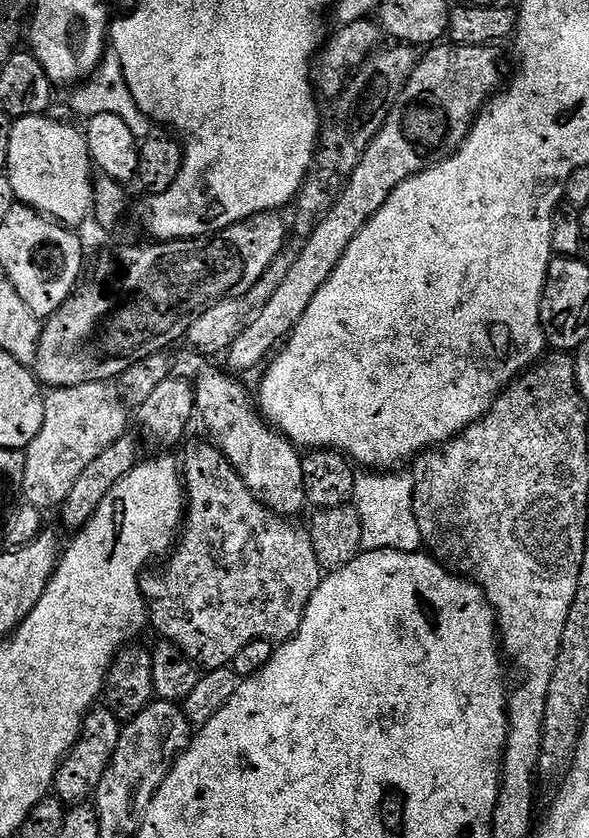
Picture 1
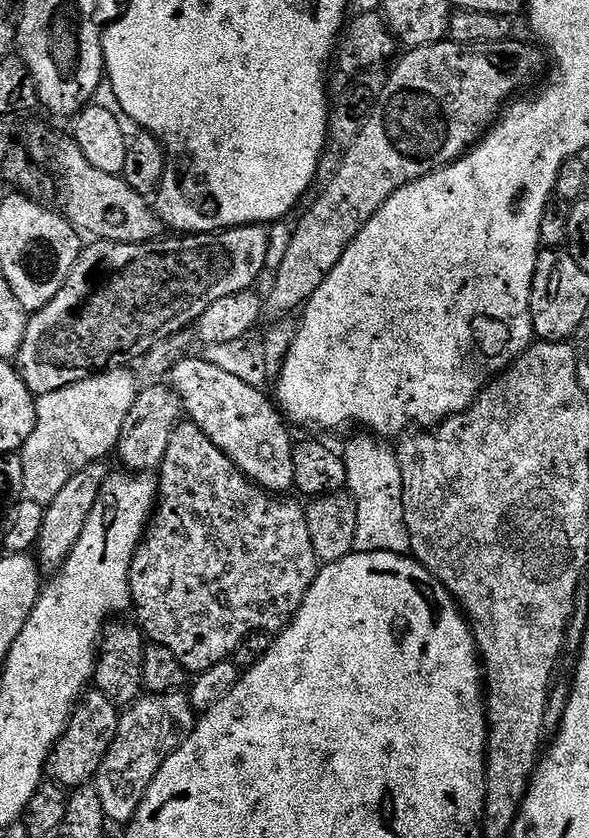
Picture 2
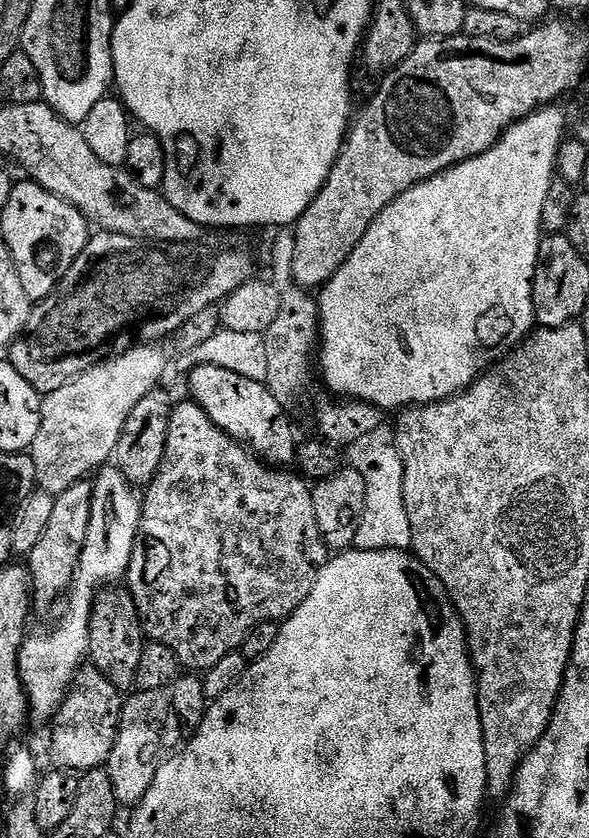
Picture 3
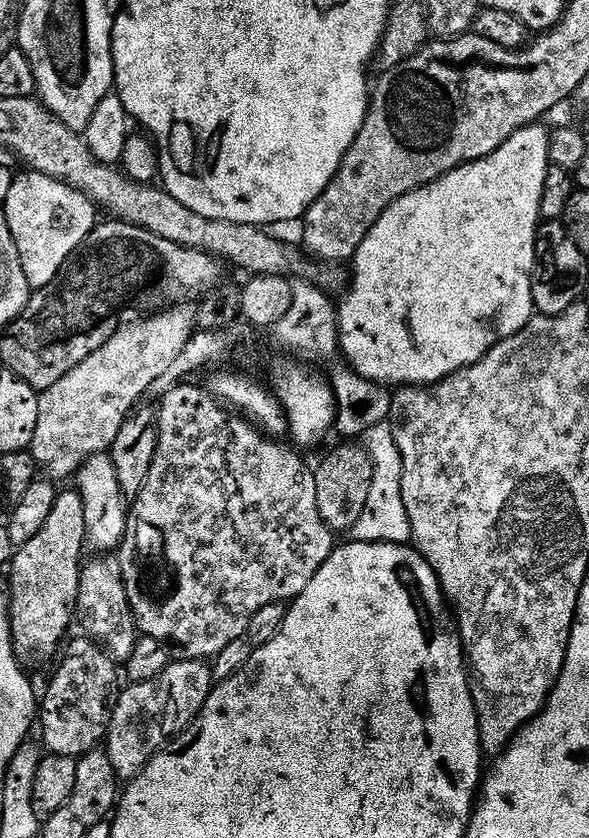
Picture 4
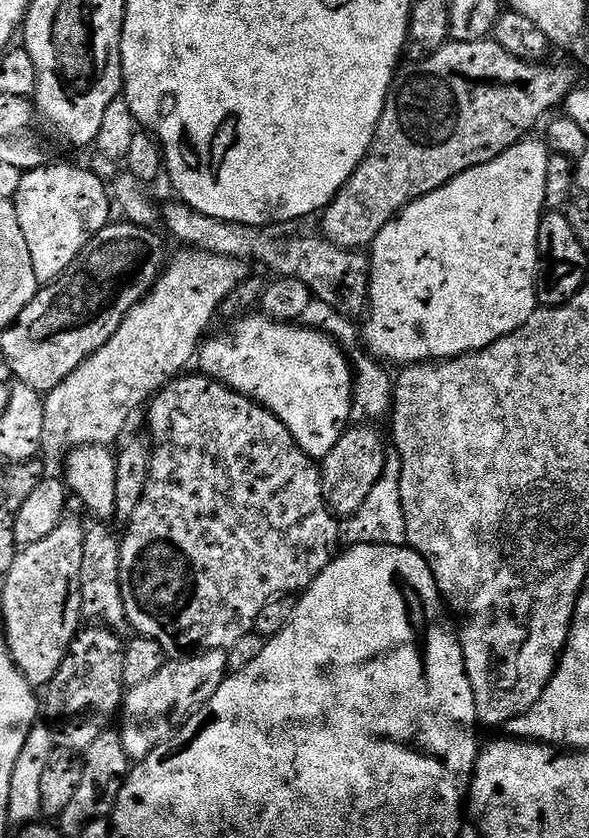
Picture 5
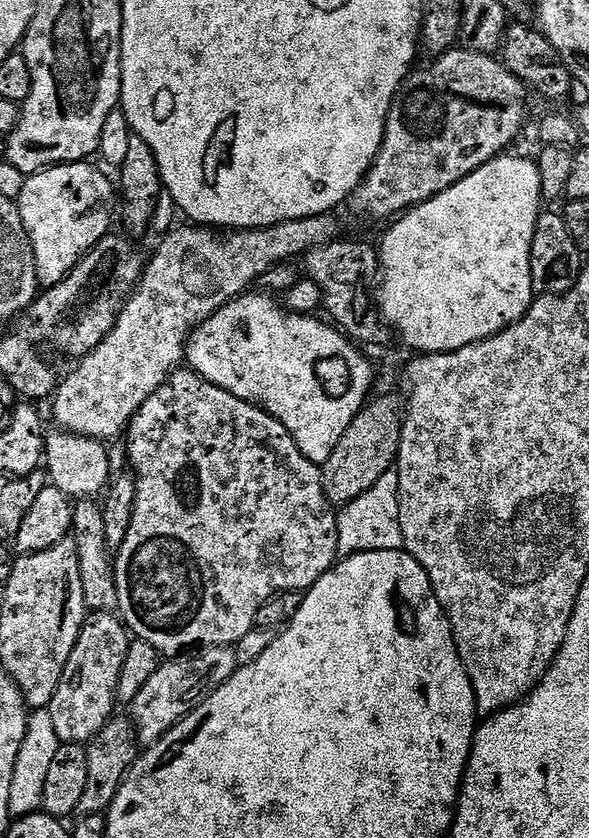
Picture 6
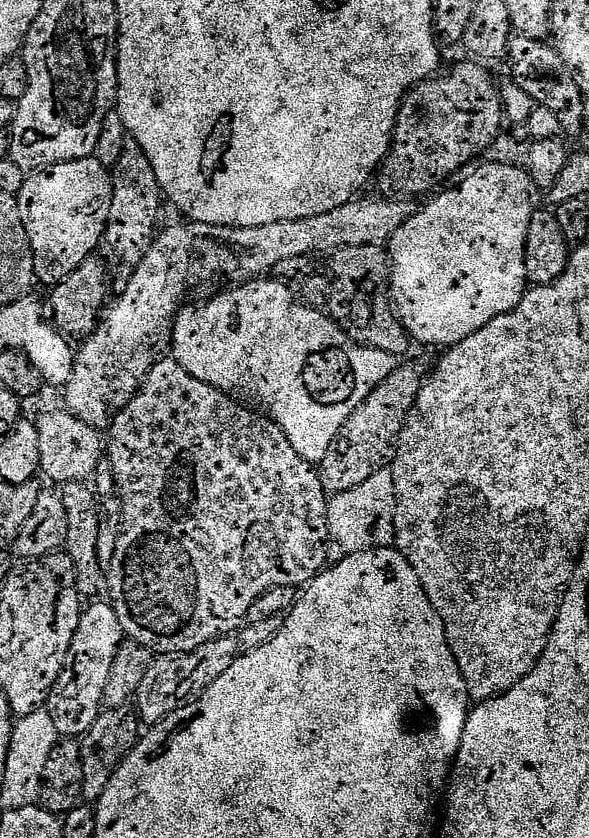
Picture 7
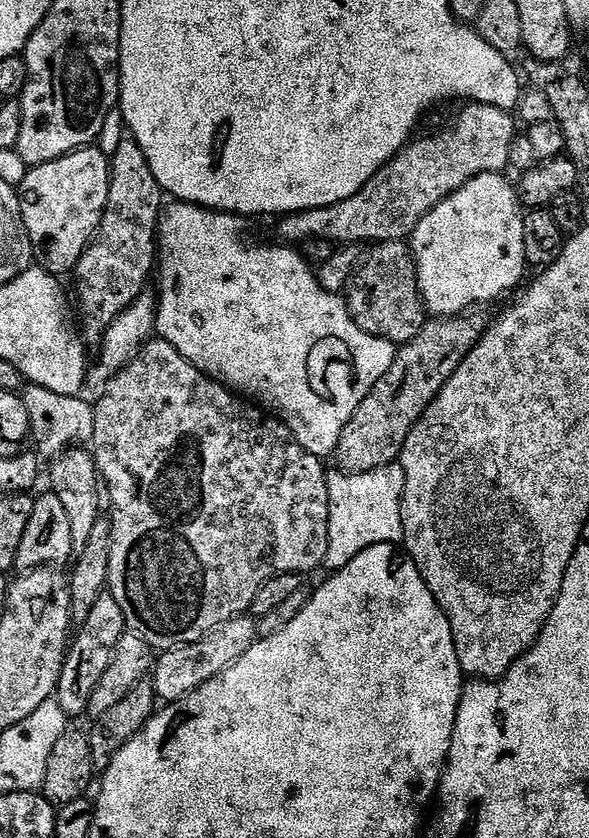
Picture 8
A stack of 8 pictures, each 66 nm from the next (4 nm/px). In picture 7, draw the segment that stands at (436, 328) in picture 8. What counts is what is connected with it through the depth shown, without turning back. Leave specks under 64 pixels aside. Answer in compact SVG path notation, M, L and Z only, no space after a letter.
M401 363L390 373L382 383L350 414L346 426L340 431L340 436L336 440L334 450L327 453L322 467L322 479L324 481L324 491L329 494L349 492L352 487L356 487L379 471L389 467L398 455L398 445L400 437L404 435L404 426L408 423L408 418L416 407L416 400L420 397L420 391L426 383L426 376L423 376L412 364Z

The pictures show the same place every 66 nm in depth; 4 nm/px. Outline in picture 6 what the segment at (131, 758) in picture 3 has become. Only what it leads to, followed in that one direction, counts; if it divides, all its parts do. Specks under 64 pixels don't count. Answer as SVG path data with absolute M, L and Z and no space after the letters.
M232 646L201 647L191 654L165 659L154 678L150 678L150 682L138 690L130 705L130 719L136 727L139 743L147 746L164 736L183 716L189 716L204 701L205 696L221 688L236 673L237 667L236 650Z

